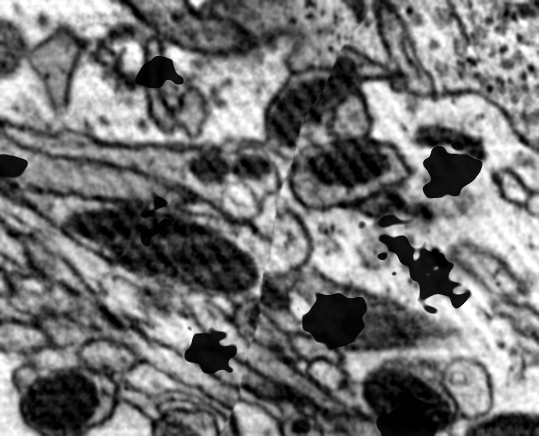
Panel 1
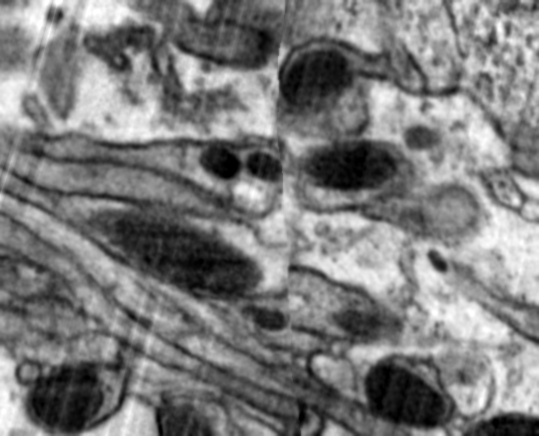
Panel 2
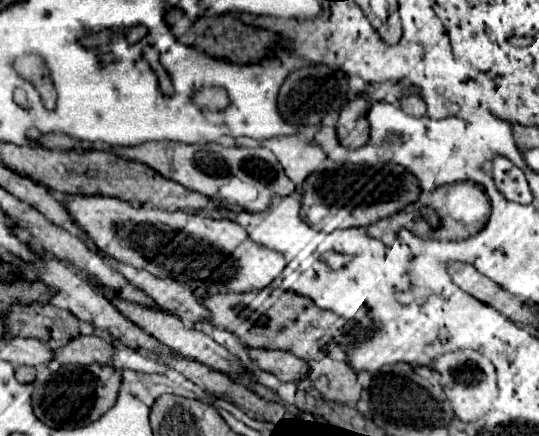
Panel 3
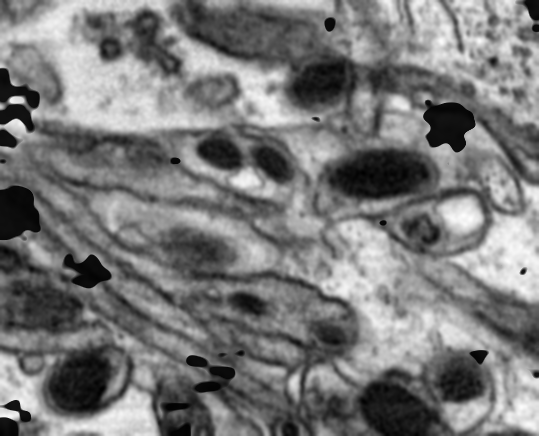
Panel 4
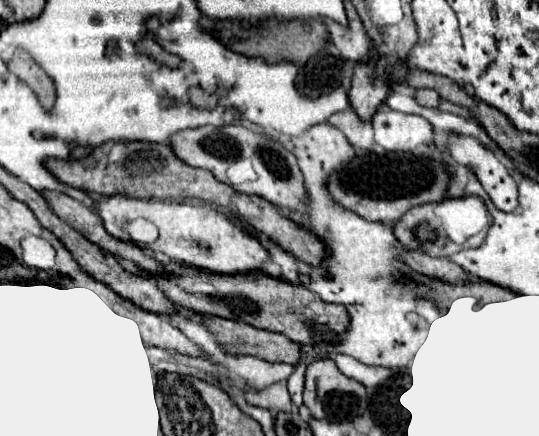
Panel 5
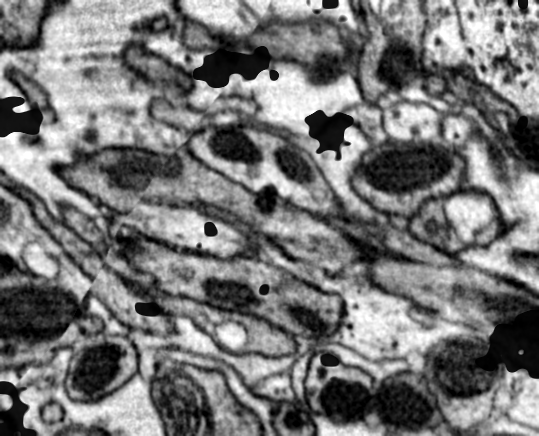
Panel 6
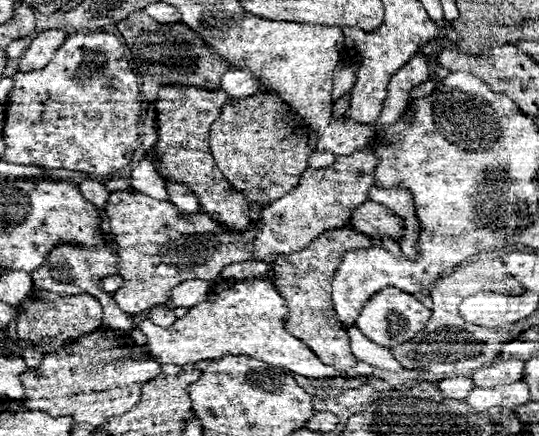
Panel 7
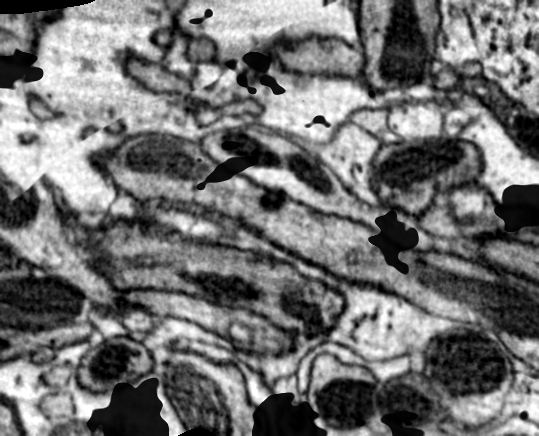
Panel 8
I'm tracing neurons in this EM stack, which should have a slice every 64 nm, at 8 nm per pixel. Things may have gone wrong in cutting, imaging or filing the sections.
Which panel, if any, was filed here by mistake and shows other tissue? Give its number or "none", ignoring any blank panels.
7

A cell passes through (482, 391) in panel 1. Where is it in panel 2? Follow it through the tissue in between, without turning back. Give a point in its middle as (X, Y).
(468, 384)

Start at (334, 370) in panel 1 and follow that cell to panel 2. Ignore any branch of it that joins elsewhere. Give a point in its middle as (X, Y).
(335, 372)

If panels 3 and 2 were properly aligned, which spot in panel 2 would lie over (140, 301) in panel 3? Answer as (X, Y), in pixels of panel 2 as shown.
(145, 302)

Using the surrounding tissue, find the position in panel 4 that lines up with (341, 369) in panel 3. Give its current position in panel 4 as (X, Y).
(335, 379)

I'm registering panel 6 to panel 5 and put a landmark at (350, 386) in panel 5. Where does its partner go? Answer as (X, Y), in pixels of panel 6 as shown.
(353, 381)

